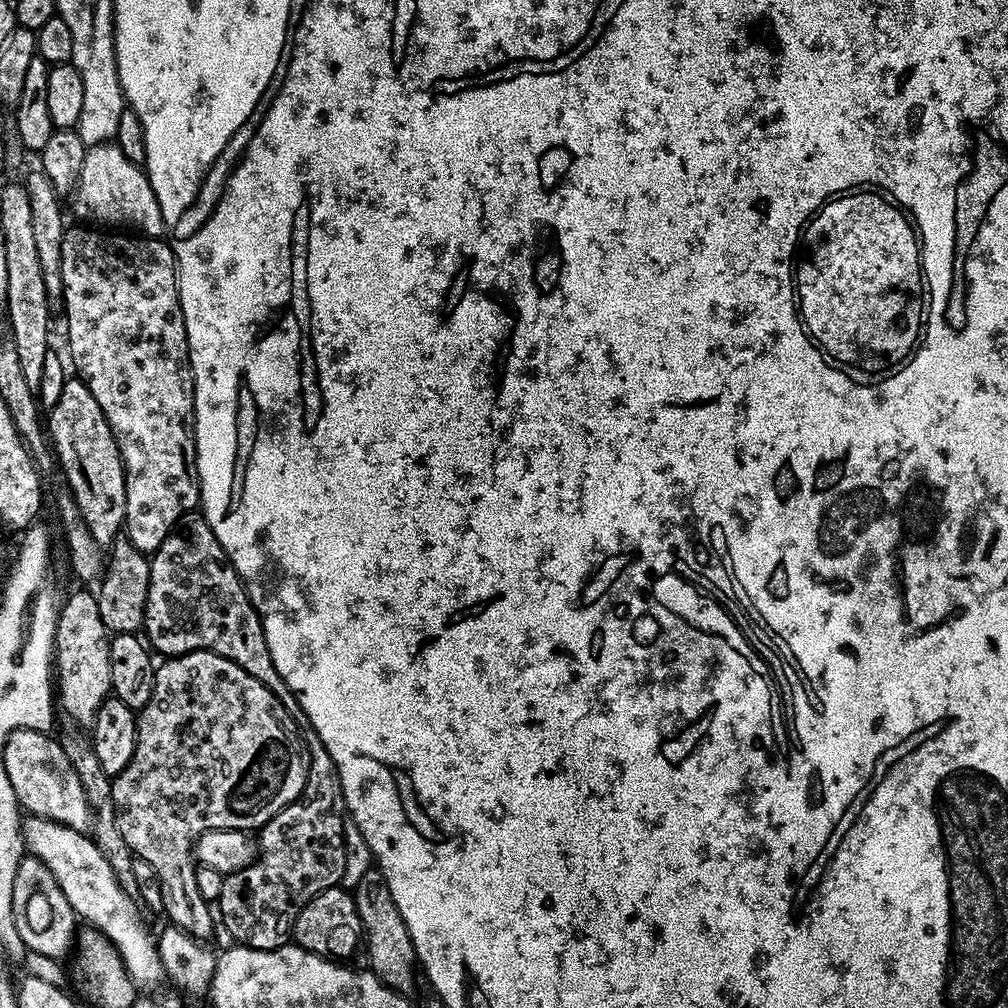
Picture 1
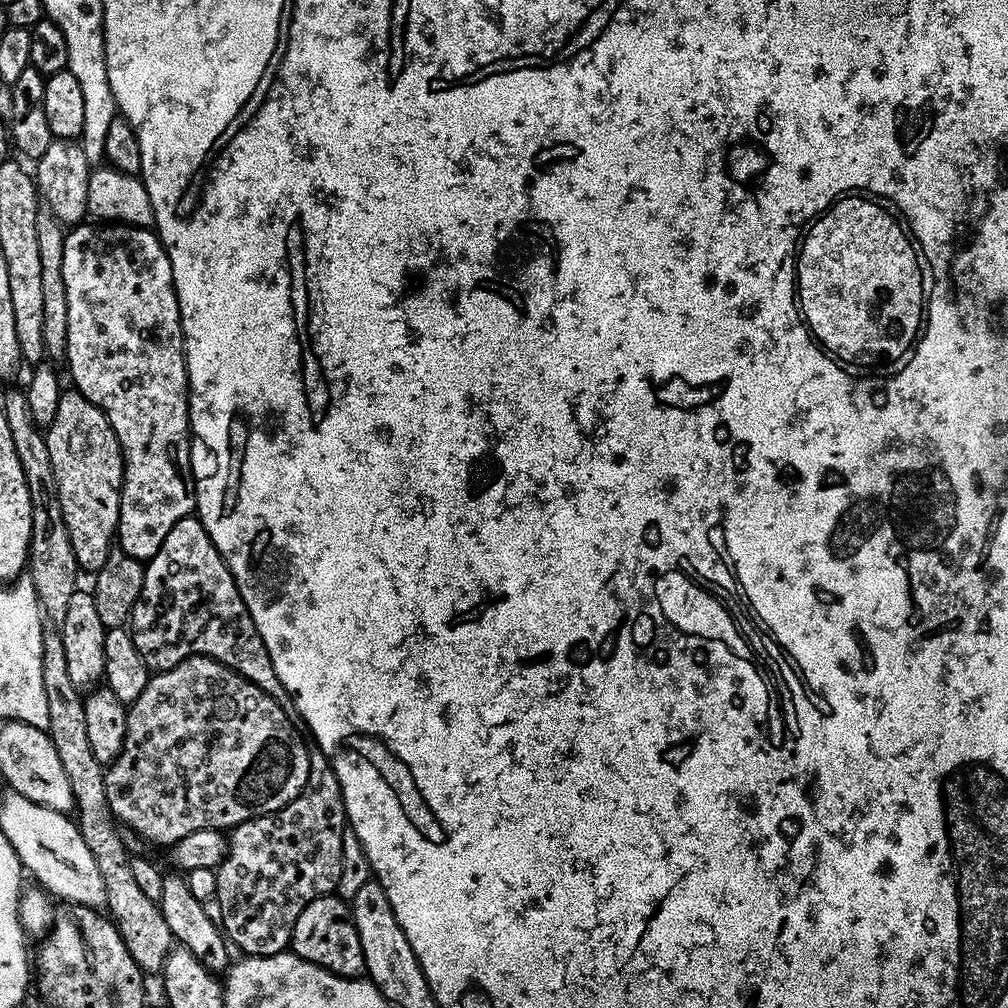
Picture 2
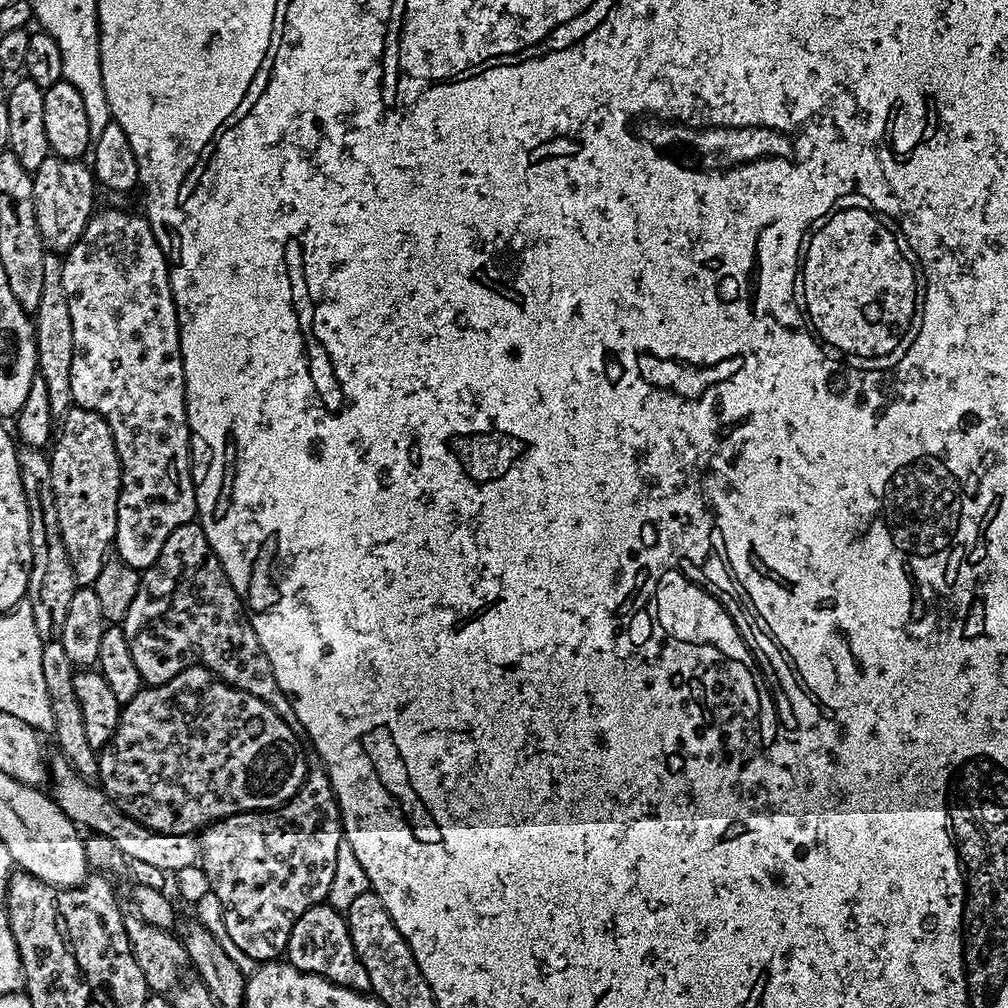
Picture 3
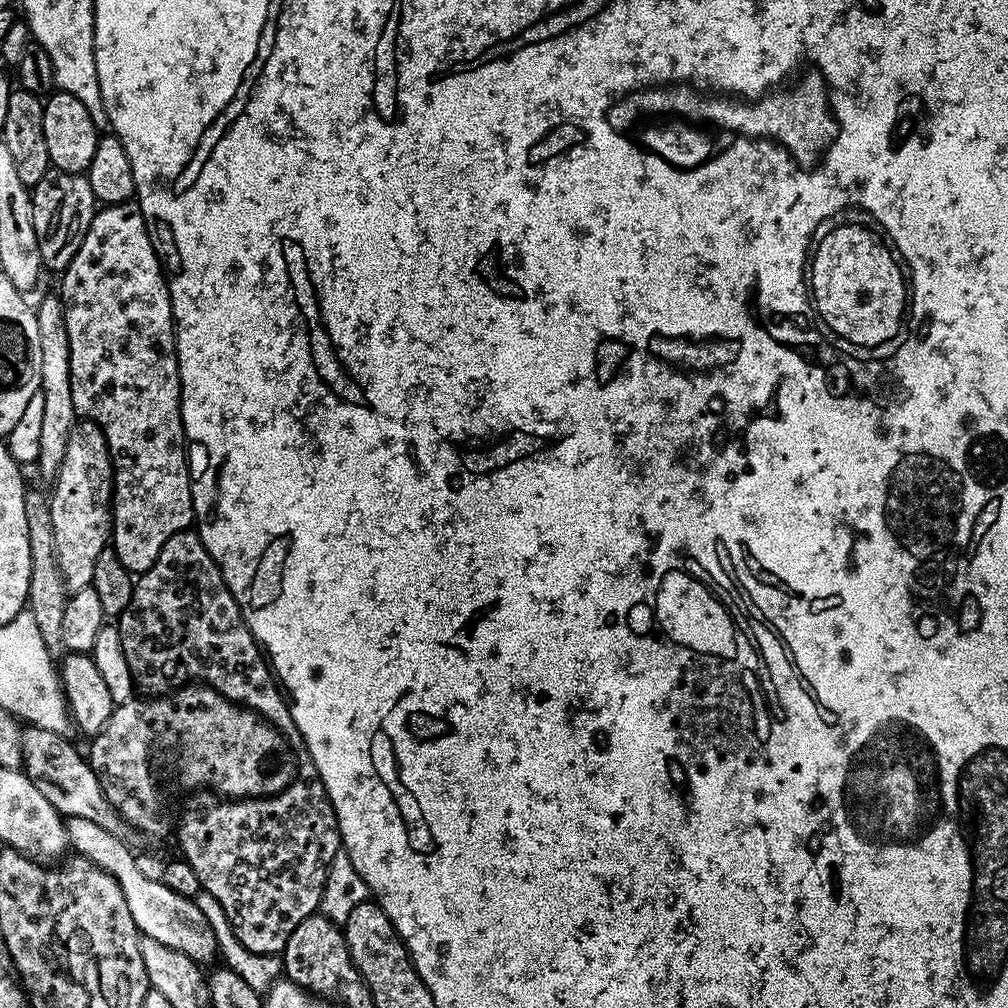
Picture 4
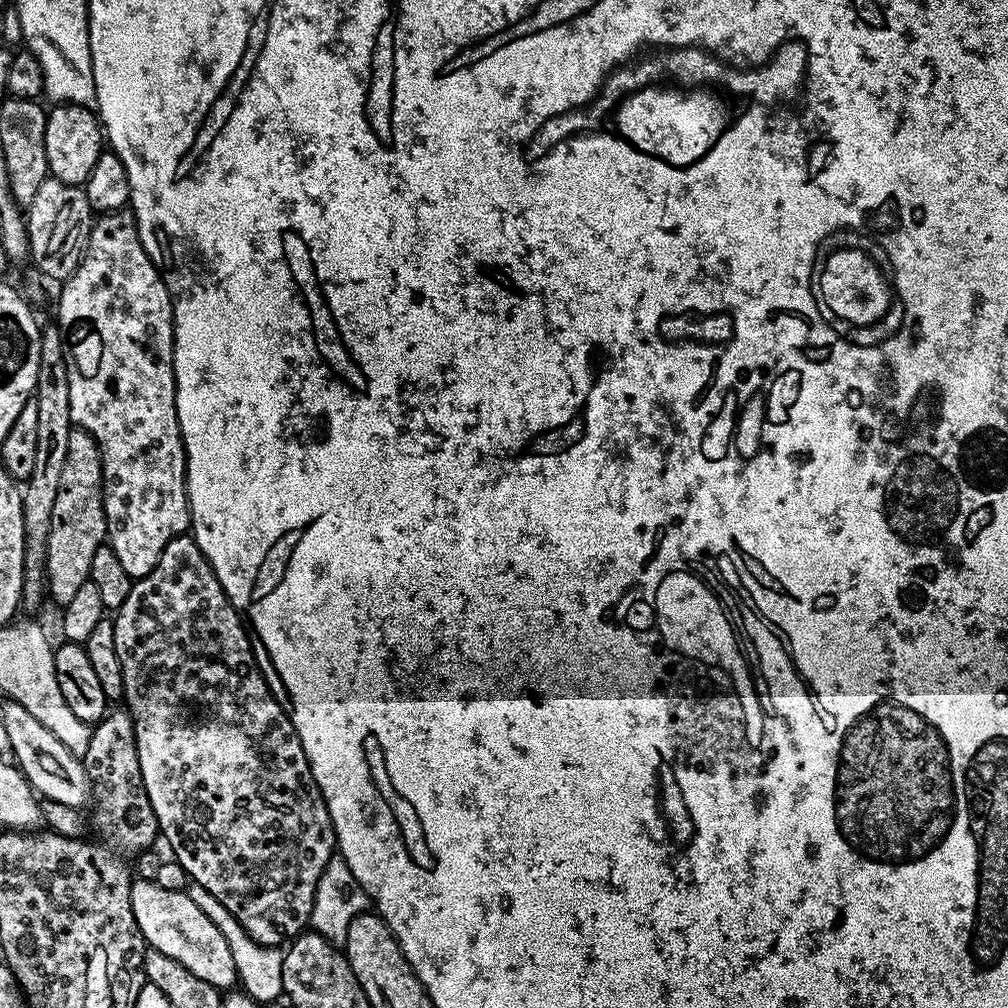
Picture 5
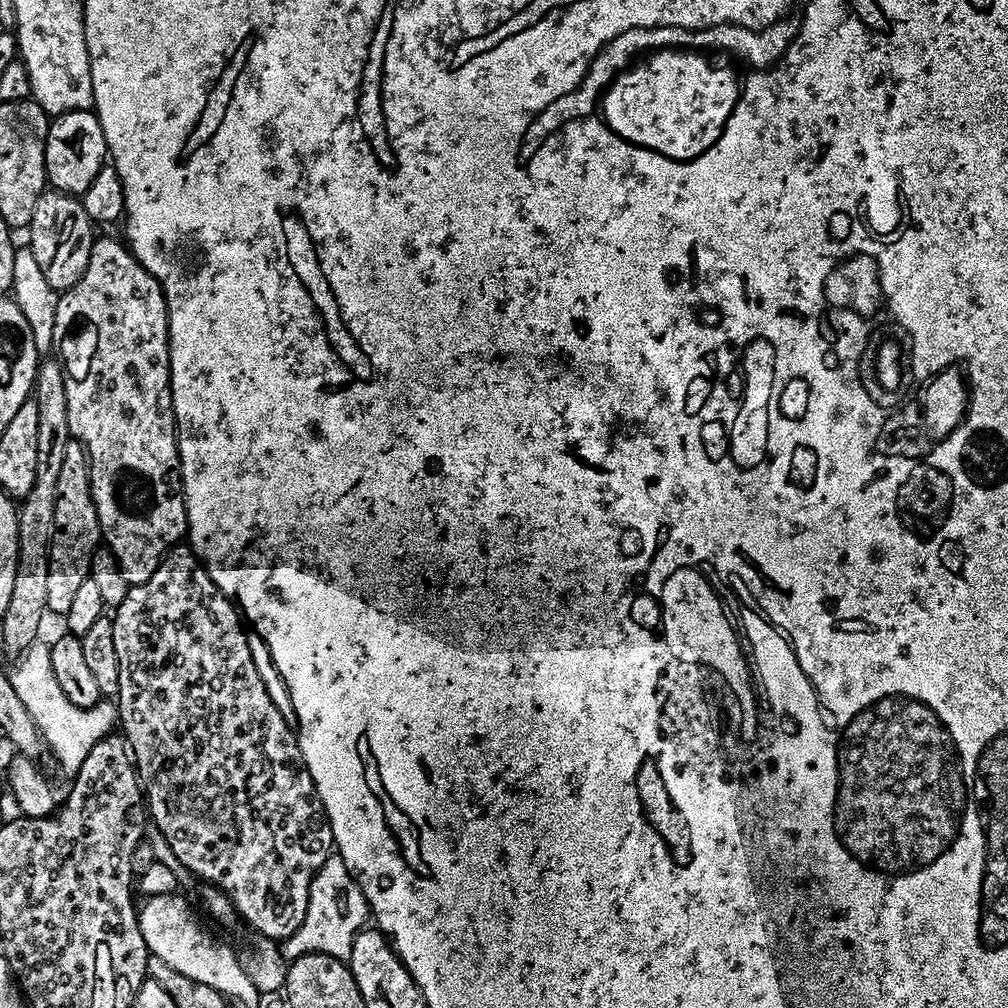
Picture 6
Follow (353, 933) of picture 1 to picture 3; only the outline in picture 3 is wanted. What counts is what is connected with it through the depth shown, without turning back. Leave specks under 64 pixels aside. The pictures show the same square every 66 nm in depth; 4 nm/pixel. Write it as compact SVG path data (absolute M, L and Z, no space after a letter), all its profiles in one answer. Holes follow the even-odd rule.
M327 902L310 906L310 910L294 922L294 930L290 930L286 941L286 960L299 972L321 976L355 992L372 992L370 974L366 974L366 966L362 966L362 958L358 958L350 938L347 915L331 908Z

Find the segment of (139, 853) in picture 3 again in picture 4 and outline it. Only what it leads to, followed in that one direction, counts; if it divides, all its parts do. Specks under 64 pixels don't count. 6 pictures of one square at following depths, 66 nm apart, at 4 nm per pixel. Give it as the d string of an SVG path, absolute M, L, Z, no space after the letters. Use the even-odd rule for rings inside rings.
M25 727L20 733L22 742L22 754L24 762L23 771L42 790L42 798L54 806L61 817L86 818L97 826L102 826L115 838L120 838L122 843L132 846L138 839L136 829L131 828L124 819L114 810L114 806L106 798L98 778L94 774L91 764L88 763L85 753L79 752L74 745L68 741L67 735L51 732L45 728Z

